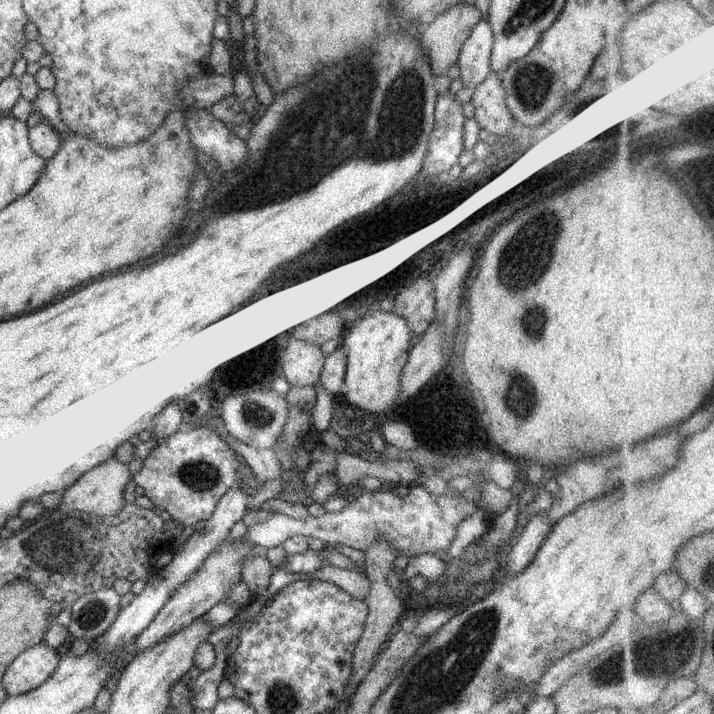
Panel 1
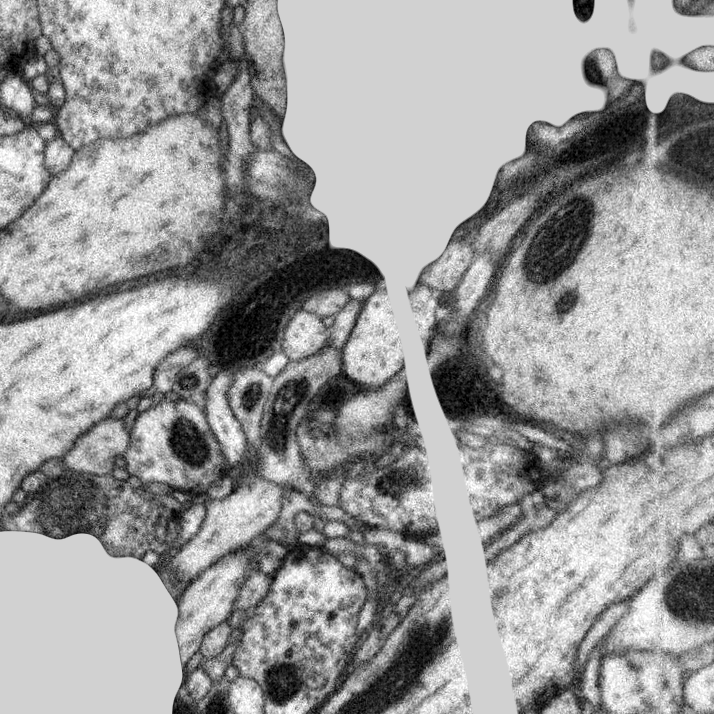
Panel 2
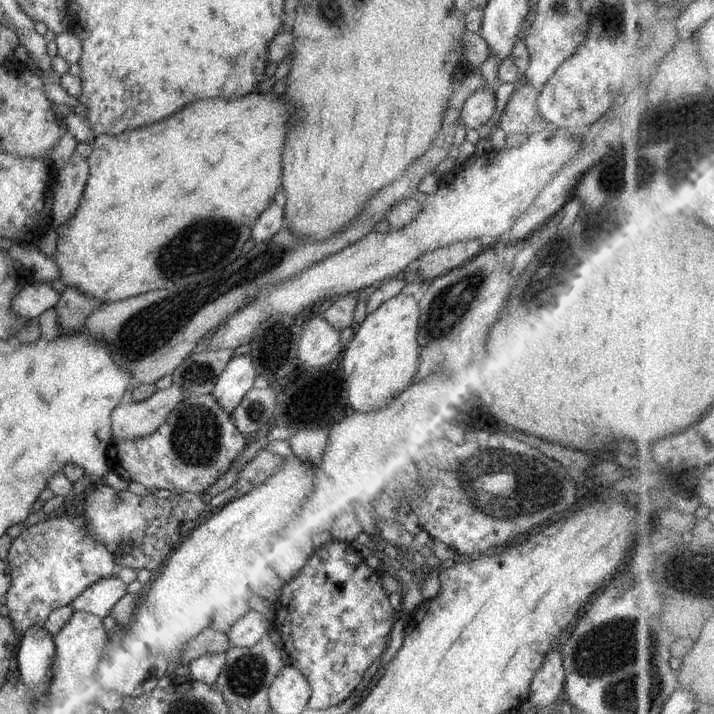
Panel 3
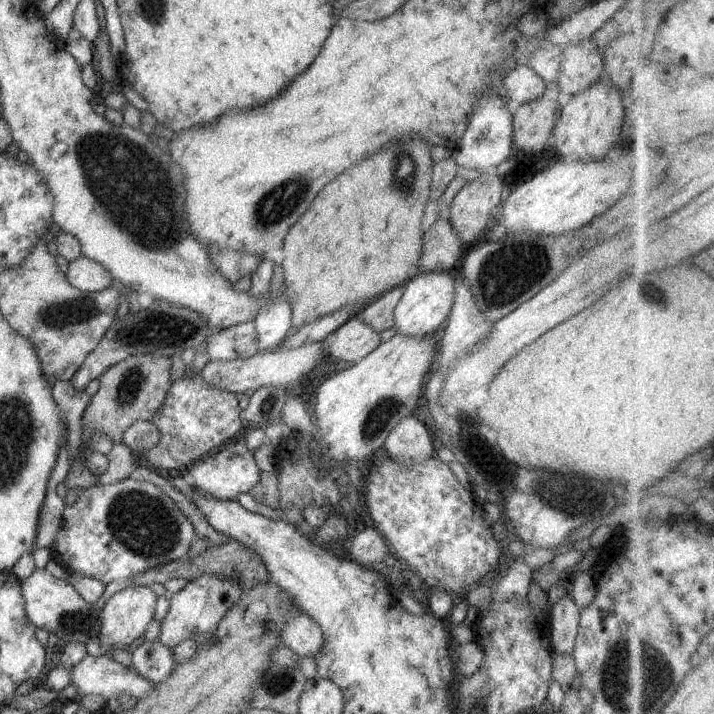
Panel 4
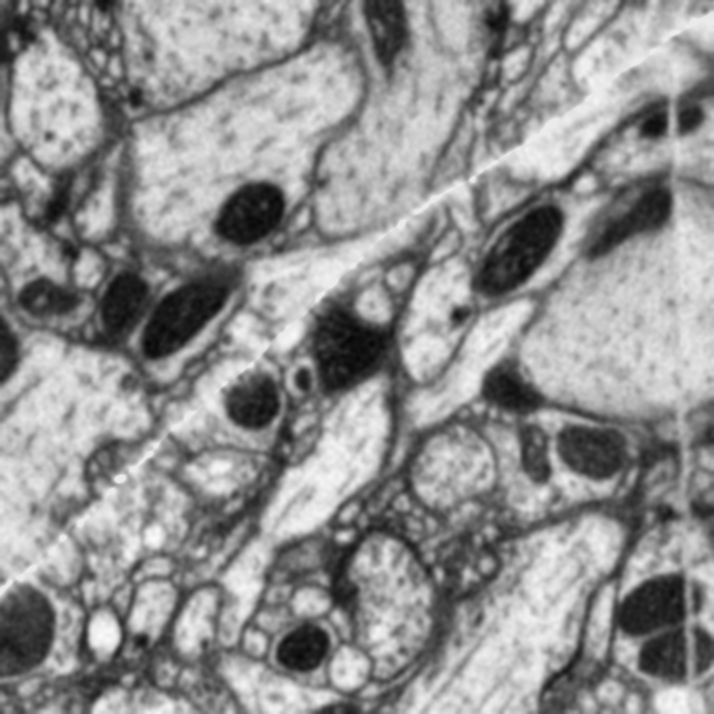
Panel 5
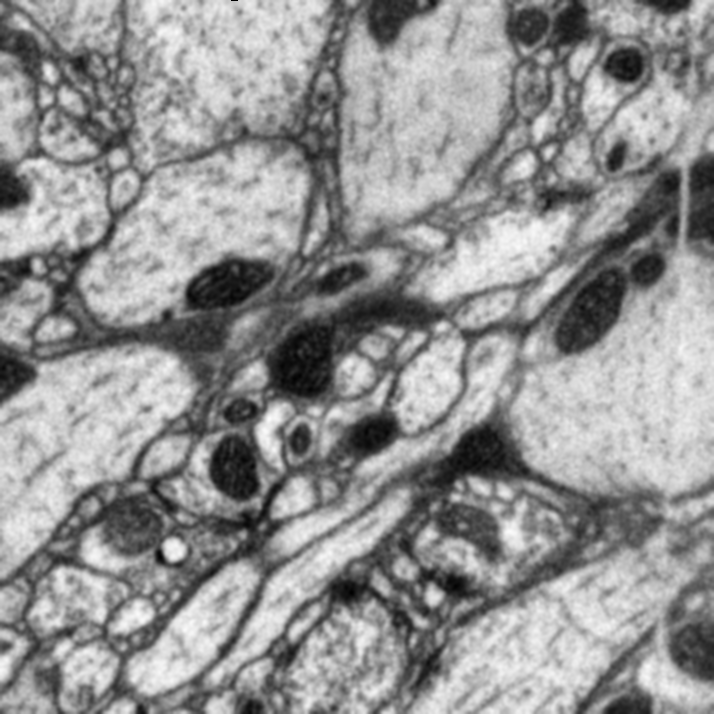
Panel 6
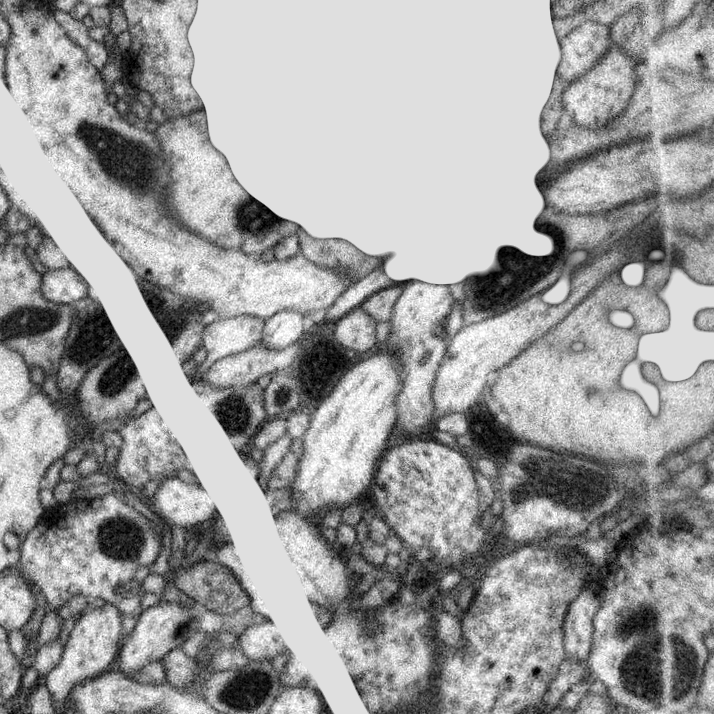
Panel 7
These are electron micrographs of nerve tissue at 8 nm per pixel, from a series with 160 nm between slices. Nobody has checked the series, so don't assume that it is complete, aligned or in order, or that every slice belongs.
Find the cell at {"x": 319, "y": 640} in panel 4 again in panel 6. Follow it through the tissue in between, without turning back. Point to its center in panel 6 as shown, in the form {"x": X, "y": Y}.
{"x": 253, "y": 678}

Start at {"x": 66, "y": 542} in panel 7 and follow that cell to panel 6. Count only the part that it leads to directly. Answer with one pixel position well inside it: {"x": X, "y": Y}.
{"x": 67, "y": 595}

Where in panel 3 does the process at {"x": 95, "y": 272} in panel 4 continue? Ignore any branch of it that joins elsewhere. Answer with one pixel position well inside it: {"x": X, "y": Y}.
{"x": 37, "y": 299}

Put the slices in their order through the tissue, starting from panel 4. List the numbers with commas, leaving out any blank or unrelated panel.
4, 7, 5, 3, 6, 2, 1

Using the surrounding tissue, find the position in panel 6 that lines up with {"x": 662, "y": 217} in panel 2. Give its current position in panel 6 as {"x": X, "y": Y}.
{"x": 694, "y": 279}

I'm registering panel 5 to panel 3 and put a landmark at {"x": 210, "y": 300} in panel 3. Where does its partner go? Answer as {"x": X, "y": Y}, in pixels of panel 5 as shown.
{"x": 245, "y": 276}

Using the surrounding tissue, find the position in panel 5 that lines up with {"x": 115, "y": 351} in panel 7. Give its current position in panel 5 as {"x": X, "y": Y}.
{"x": 159, "y": 326}

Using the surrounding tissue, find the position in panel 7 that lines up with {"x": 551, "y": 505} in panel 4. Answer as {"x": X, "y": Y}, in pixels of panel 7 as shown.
{"x": 567, "y": 495}

